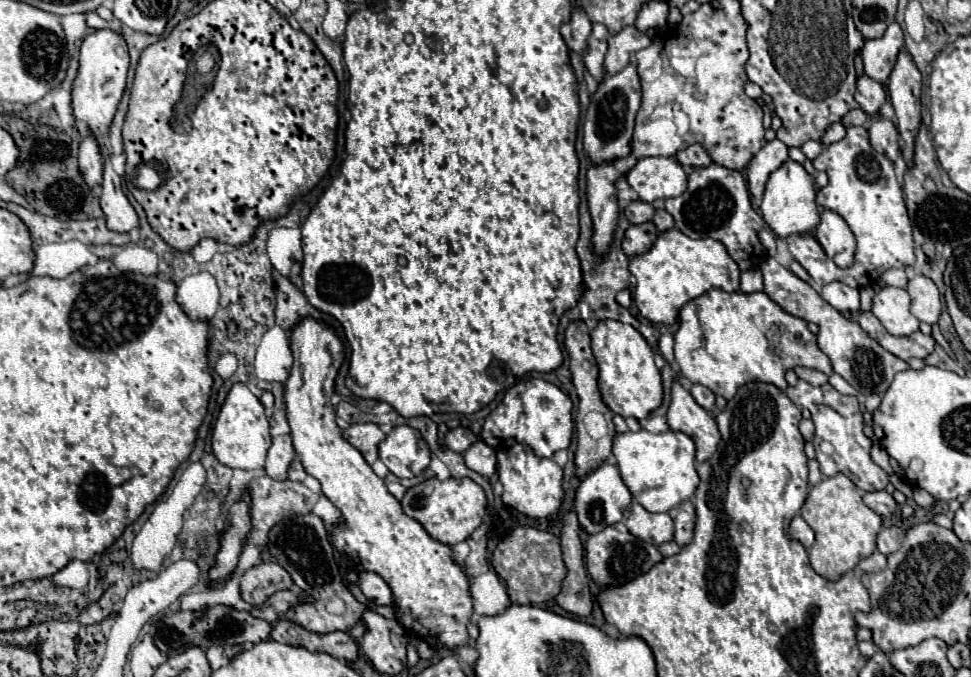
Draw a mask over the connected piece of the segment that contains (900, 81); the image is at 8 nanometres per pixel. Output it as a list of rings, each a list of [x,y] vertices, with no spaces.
[[[905,49],[899,51],[897,63],[887,81],[887,89],[897,117],[897,131],[903,141],[901,157],[911,169],[915,153],[915,137],[921,125],[921,107],[919,107],[921,73]]]

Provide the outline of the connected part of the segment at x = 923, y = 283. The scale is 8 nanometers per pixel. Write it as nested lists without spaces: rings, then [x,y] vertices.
[[[915,275],[907,283],[907,293],[911,295],[911,313],[929,325],[937,323],[941,313],[941,299],[937,285],[927,275]]]

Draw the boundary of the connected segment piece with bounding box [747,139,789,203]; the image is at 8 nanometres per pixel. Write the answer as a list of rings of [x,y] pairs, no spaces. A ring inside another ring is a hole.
[[[773,139],[769,143],[765,143],[765,147],[751,159],[749,167],[747,167],[747,183],[749,183],[749,191],[755,199],[755,203],[759,203],[759,199],[763,197],[763,187],[769,179],[769,175],[787,159],[787,145],[781,143],[779,139]]]

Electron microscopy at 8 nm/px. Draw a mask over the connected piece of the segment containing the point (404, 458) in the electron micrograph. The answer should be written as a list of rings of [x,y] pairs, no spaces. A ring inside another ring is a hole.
[[[407,425],[393,427],[379,443],[379,459],[397,477],[417,477],[431,461],[429,447],[415,429]]]

